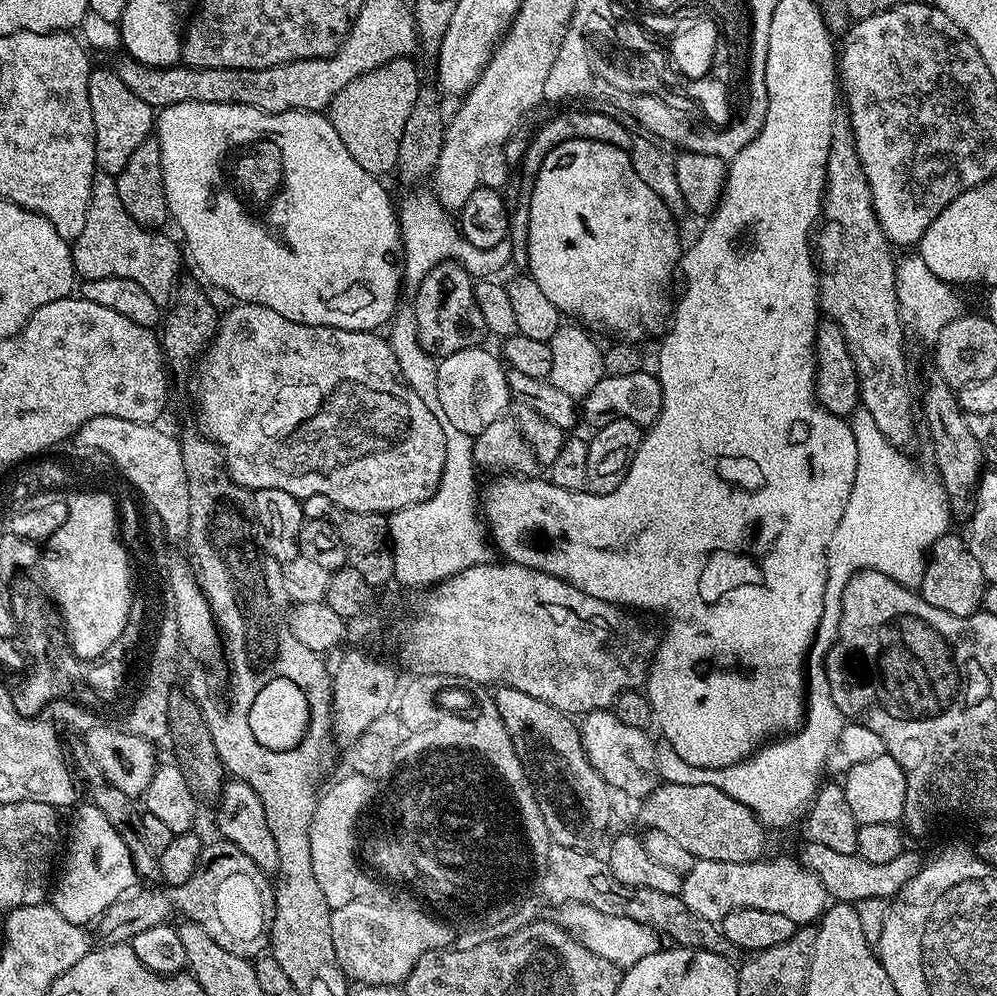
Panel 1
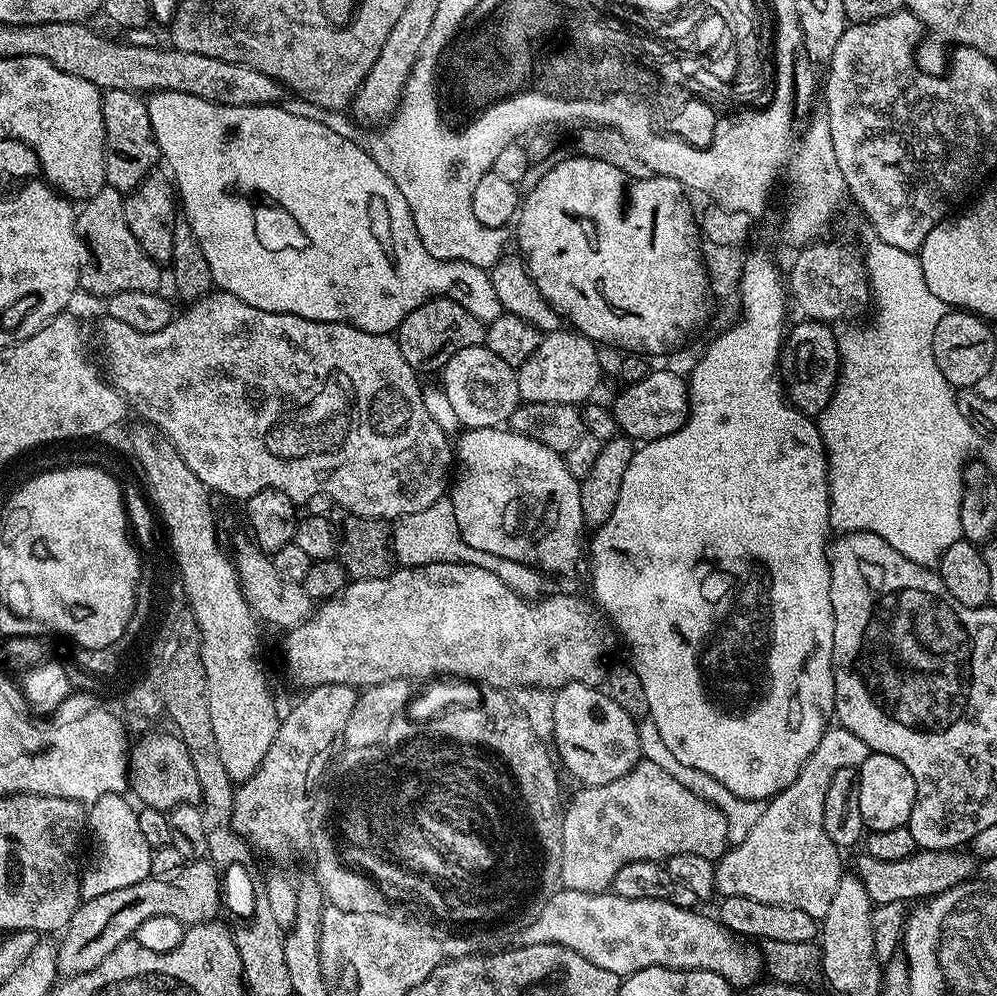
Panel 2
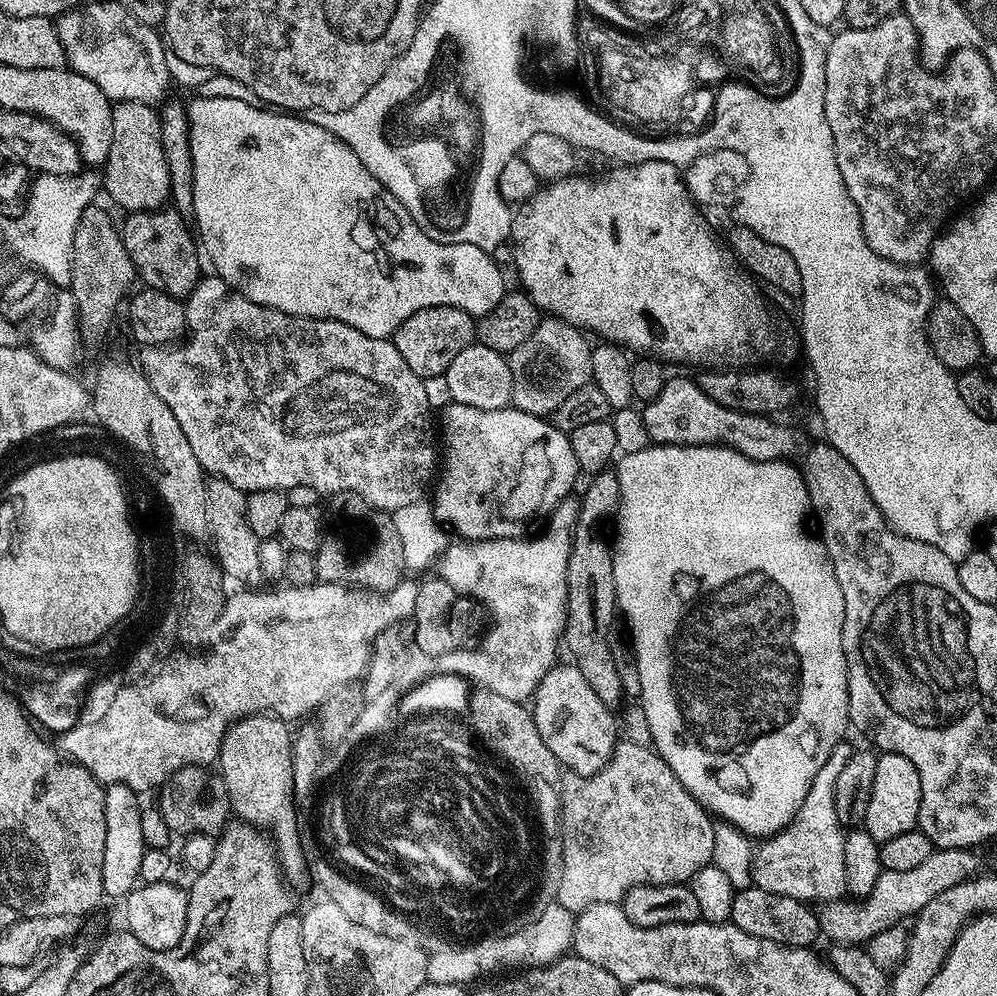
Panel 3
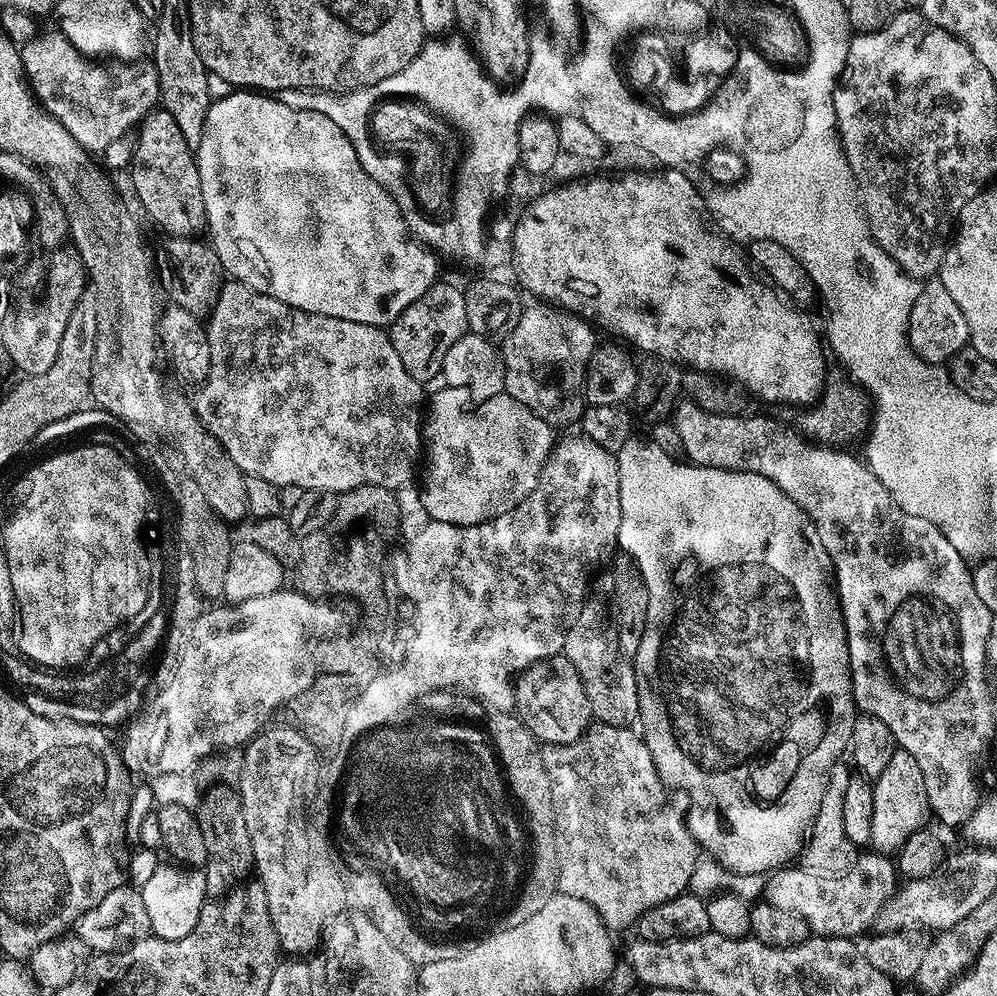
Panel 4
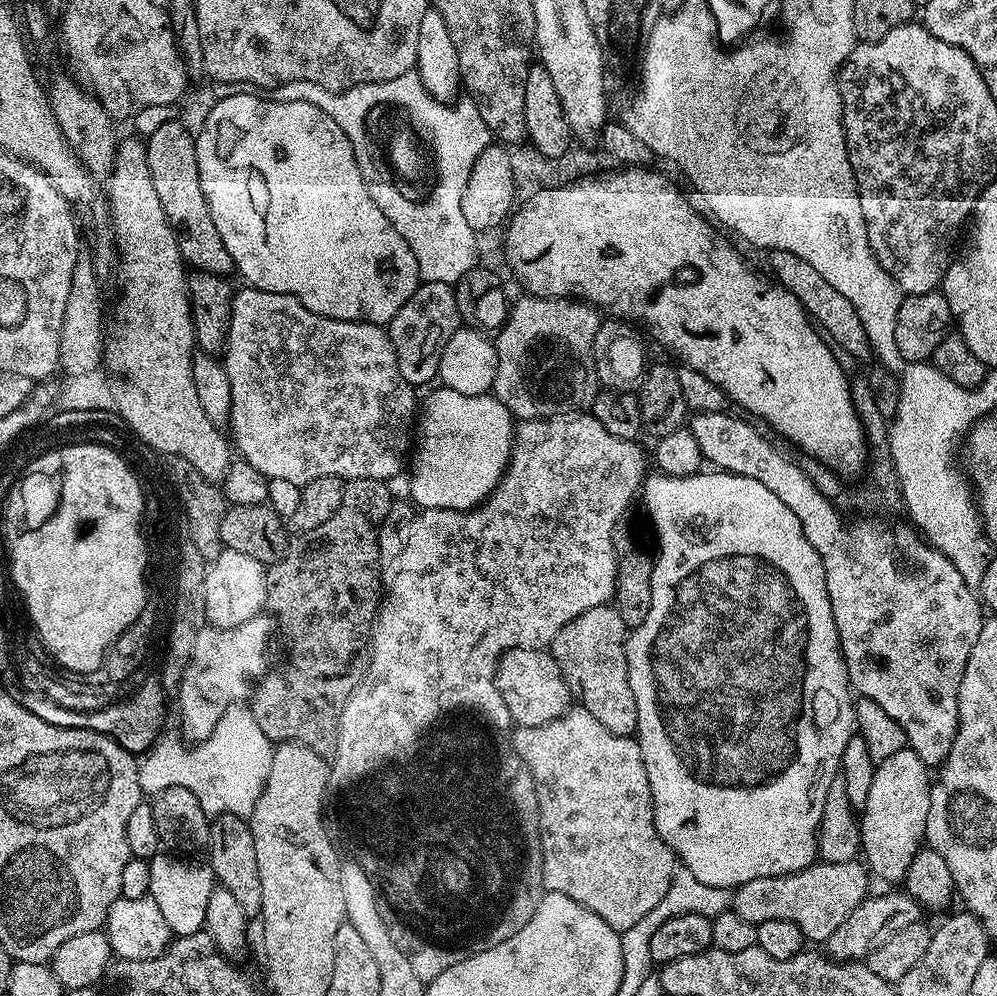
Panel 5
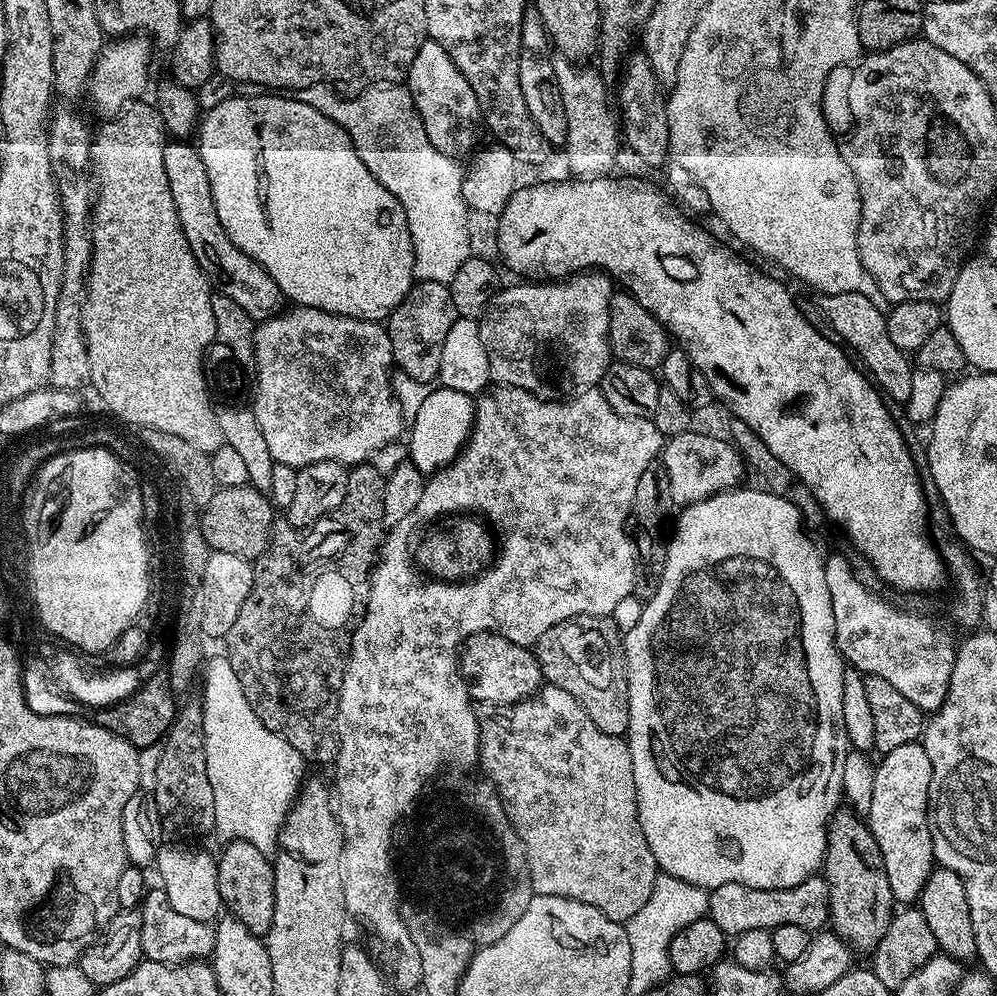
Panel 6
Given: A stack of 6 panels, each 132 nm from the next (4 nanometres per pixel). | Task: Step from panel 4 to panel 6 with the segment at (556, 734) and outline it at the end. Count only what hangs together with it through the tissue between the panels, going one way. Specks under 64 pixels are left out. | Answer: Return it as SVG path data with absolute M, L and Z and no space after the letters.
M476 632L468 637L458 652L458 659L460 675L468 683L469 697L476 702L481 700L484 706L517 704L535 696L545 683L535 651L497 632Z

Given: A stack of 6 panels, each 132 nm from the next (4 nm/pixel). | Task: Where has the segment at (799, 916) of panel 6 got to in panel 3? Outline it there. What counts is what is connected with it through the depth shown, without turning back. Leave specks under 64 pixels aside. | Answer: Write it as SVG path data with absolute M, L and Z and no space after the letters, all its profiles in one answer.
M942 848L933 850L930 858L921 862L915 870L881 871L878 882L874 882L874 890L870 890L868 896L857 900L829 900L819 909L821 933L829 936L832 944L867 945L874 934L915 918L926 902L930 902L930 898L938 898L942 890L950 890L950 886L973 879L981 871L978 853L976 848Z

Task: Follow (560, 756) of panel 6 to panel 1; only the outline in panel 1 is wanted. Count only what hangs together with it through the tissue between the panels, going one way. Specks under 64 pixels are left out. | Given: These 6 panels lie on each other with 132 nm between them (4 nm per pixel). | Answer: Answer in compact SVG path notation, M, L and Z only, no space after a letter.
M657 784L650 795L643 797L640 820L645 829L653 828L670 834L697 860L714 862L742 862L753 864L768 848L769 829L751 808L730 798L718 786L705 784Z

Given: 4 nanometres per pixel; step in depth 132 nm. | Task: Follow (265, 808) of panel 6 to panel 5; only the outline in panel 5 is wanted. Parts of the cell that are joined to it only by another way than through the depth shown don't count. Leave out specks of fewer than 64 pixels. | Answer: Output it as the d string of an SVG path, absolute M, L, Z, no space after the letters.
M251 707L228 708L226 714L218 718L218 726L214 726L212 733L189 748L192 748L189 752L171 757L166 775L158 781L159 787L189 788L209 818L224 814L251 817L260 791L264 789L264 783L270 774L274 751L273 741L268 740L266 734L262 734L258 722L254 722Z

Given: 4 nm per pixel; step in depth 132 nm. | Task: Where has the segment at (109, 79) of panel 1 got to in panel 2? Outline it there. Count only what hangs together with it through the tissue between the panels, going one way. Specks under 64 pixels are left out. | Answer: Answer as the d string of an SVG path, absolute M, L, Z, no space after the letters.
M107 89L101 95L102 122L106 126L106 174L107 187L129 193L141 184L148 173L161 163L160 147L154 138L148 105L143 95L130 90Z

